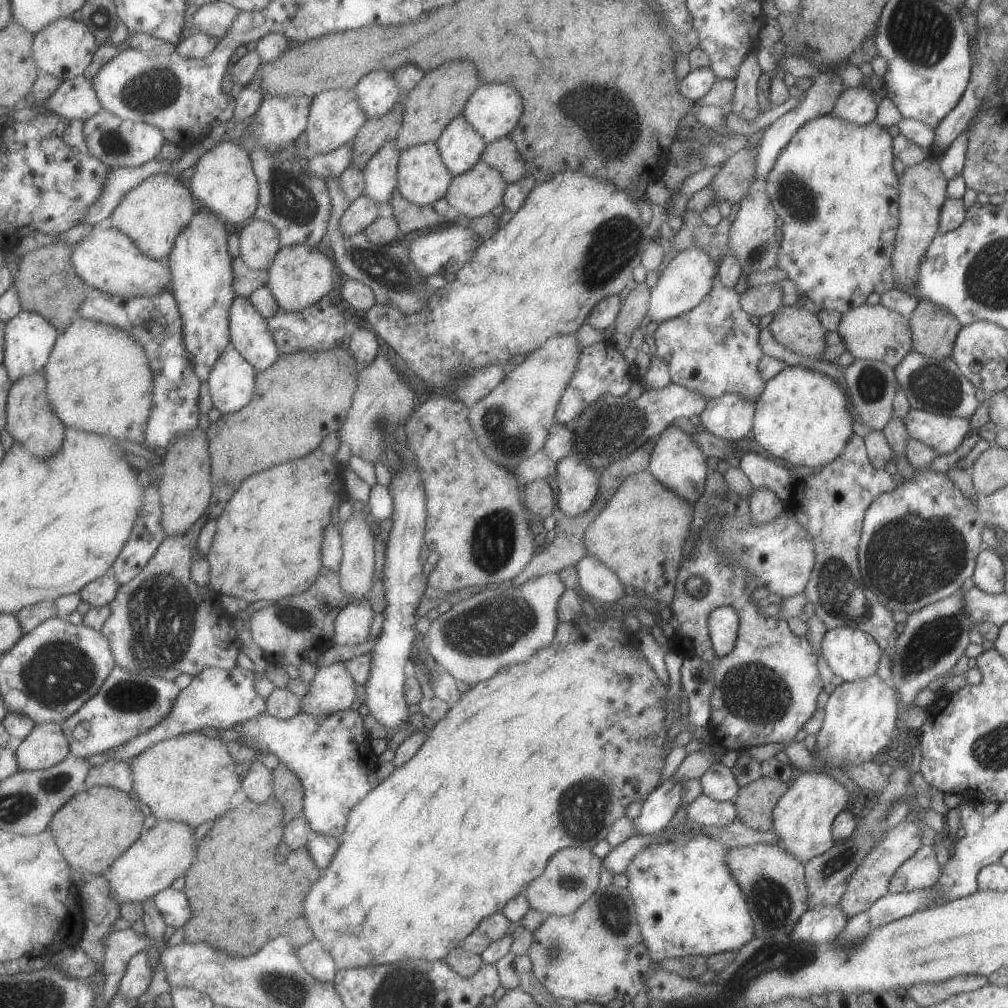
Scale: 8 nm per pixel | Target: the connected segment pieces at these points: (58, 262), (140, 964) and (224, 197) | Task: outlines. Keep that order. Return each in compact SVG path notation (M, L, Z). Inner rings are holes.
M58 240L28 253L22 258L18 282L16 282L24 309L44 314L58 327L61 334L64 334L80 318L80 310L94 289L74 268L72 256L76 246L78 243Z
M142 951L136 954L130 962L128 972L122 981L120 992L128 1000L138 1000L144 996L154 980L154 966L150 962L150 952Z
M223 140L204 154L195 168L195 175L189 182L200 207L216 212L239 228L254 220L261 205L261 180L256 174L252 154L243 145Z

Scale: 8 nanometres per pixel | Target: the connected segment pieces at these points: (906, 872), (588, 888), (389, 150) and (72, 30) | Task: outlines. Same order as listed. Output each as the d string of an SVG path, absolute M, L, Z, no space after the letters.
M922 846L898 868L889 884L889 892L902 894L924 890L936 884L942 867L936 859L934 847Z
M572 847L556 853L546 872L532 882L524 894L530 900L532 908L544 915L571 915L578 912L597 892L600 886L602 859L592 853L590 848Z
M398 138L390 140L372 158L366 168L367 182L365 194L374 198L385 212L391 210L394 192L400 186L400 167L403 151L398 148Z
M60 18L35 35L34 56L42 72L67 81L87 74L101 45L92 28L84 20Z

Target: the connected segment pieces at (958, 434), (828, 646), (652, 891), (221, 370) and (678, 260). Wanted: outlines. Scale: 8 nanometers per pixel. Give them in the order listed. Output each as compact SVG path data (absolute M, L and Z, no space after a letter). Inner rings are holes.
M912 408L905 425L910 438L934 448L940 455L955 452L972 430L970 418L937 415Z
M852 626L827 629L821 649L832 672L848 682L876 674L883 653L873 636Z
M685 819L678 826L669 825L664 831L668 838L662 844L650 844L644 852L636 854L626 868L629 878L627 889L633 896L637 910L637 921L641 923L642 934L652 951L654 962L682 957L709 957L718 953L739 951L747 942L755 937L754 920L744 892L728 872L724 856L728 847L718 844L704 832L698 832L694 838L688 836L694 830L691 820Z
M234 344L222 354L209 380L215 406L222 414L240 412L254 396L259 371Z
M700 248L683 249L666 263L666 266L651 288L651 297L648 303L648 318L651 322L660 325L670 318L676 318L680 314L686 314L698 306L702 299L714 288L714 278L718 274L719 264L714 262L704 250Z

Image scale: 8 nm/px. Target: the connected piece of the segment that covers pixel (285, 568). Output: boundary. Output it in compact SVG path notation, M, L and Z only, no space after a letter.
M334 432L308 456L282 463L246 479L219 518L218 531L209 553L213 566L212 585L220 595L237 596L251 604L258 600L277 602L301 595L318 582L325 567L324 545L326 533L332 525L334 506L348 500L344 466L336 459L341 444L341 432Z

